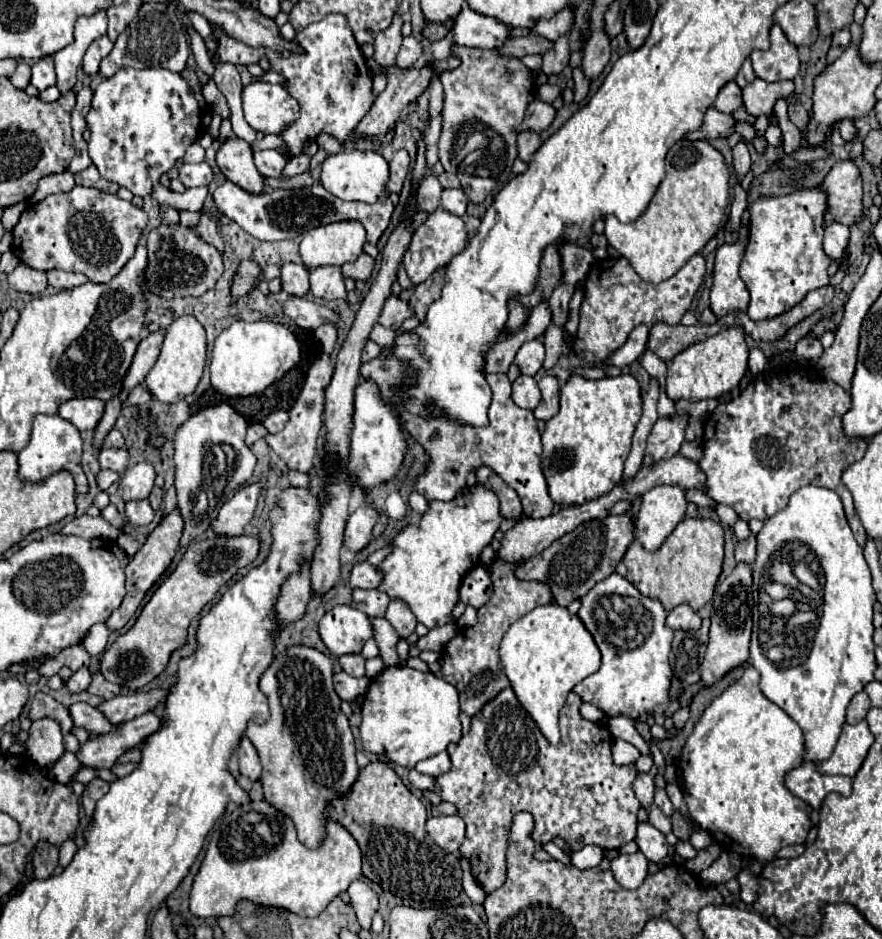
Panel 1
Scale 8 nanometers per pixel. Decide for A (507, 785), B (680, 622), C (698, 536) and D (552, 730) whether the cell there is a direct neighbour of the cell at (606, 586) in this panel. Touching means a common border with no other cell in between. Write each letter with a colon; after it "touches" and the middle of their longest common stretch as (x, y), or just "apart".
A: touches (579, 695)
B: touches (666, 623)
C: touches (645, 594)
D: touches (596, 646)

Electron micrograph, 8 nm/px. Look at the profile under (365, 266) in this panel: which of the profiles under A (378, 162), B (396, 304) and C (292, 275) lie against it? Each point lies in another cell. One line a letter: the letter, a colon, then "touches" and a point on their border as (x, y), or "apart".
A: apart
B: apart
C: apart

